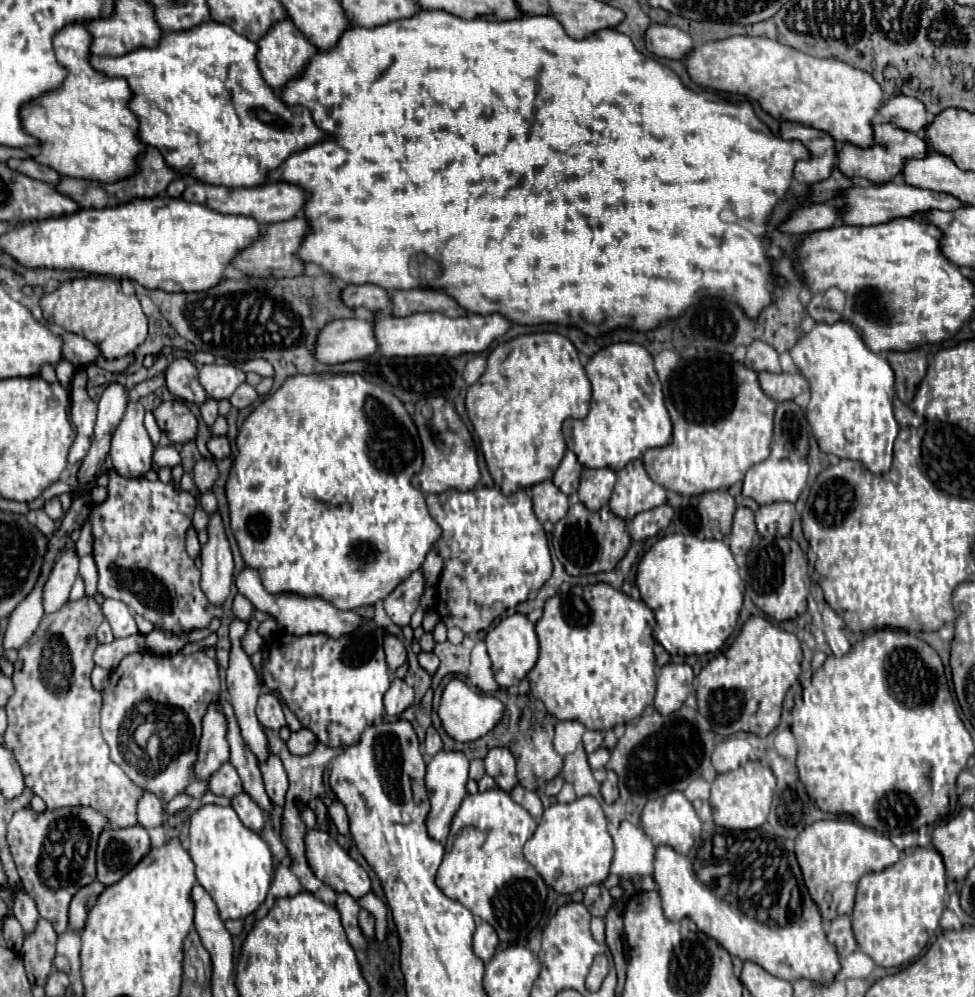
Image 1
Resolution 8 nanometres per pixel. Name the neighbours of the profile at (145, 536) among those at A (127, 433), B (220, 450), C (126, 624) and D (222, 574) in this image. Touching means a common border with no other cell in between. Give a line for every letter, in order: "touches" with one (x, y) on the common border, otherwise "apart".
A: touches (124, 476)
B: apart
C: touches (121, 602)
D: touches (205, 593)

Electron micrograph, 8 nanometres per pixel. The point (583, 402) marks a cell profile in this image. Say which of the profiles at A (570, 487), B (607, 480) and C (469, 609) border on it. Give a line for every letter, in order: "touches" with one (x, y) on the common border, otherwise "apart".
A: touches (558, 464)
B: apart
C: touches (511, 493)

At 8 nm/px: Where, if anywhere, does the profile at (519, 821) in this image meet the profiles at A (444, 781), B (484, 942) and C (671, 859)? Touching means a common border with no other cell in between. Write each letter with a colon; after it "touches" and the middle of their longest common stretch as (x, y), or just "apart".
A: touches (453, 818)
B: touches (493, 928)
C: apart

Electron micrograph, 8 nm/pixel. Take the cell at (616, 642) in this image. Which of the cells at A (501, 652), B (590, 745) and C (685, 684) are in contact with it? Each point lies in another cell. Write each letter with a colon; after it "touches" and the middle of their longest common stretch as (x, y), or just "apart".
A: touches (538, 649)
B: touches (595, 730)
C: touches (656, 687)

